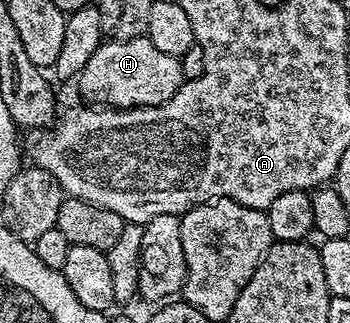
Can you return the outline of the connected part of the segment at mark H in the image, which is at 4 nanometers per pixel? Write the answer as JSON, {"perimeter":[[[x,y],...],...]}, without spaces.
{"perimeter":[[[150,39],[103,41],[84,65],[76,80],[85,102],[103,107],[155,107],[168,101],[182,88],[182,60],[160,53]]]}

